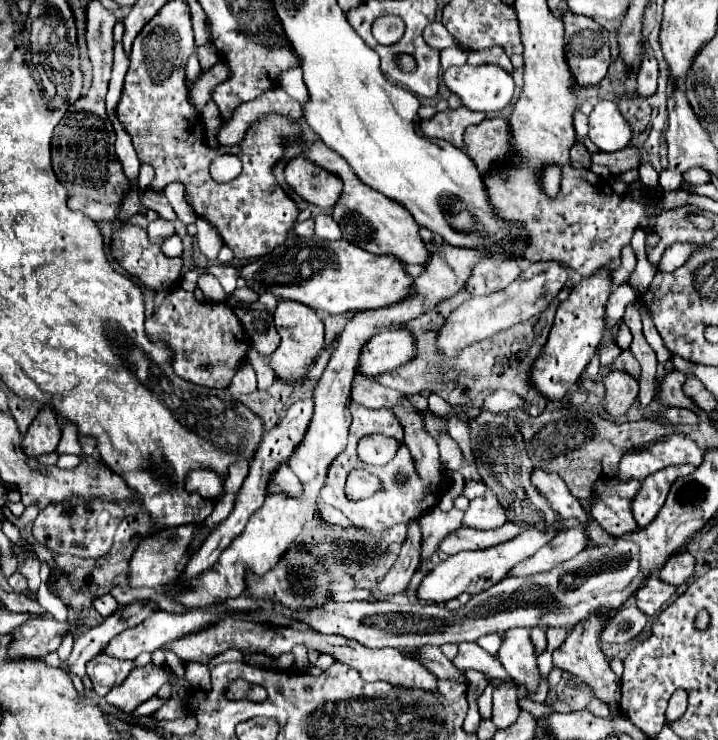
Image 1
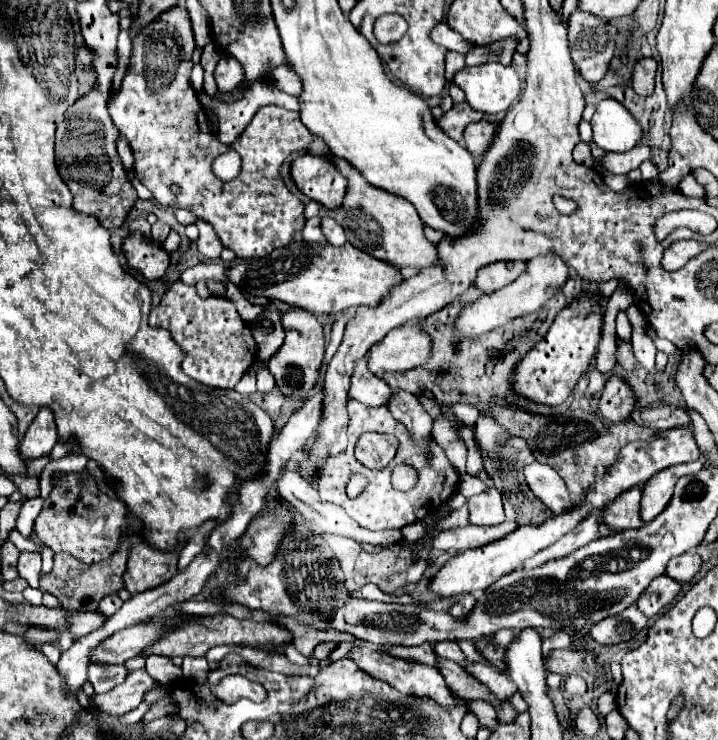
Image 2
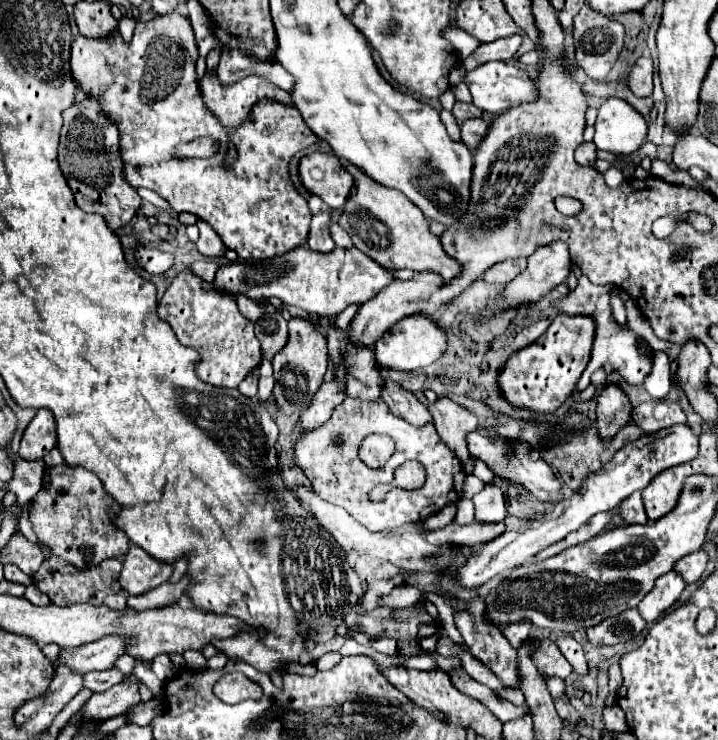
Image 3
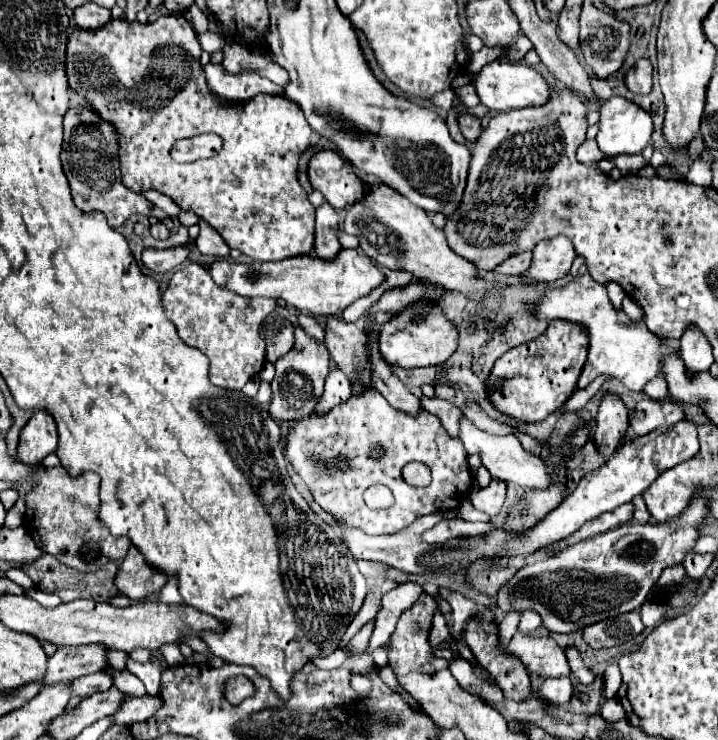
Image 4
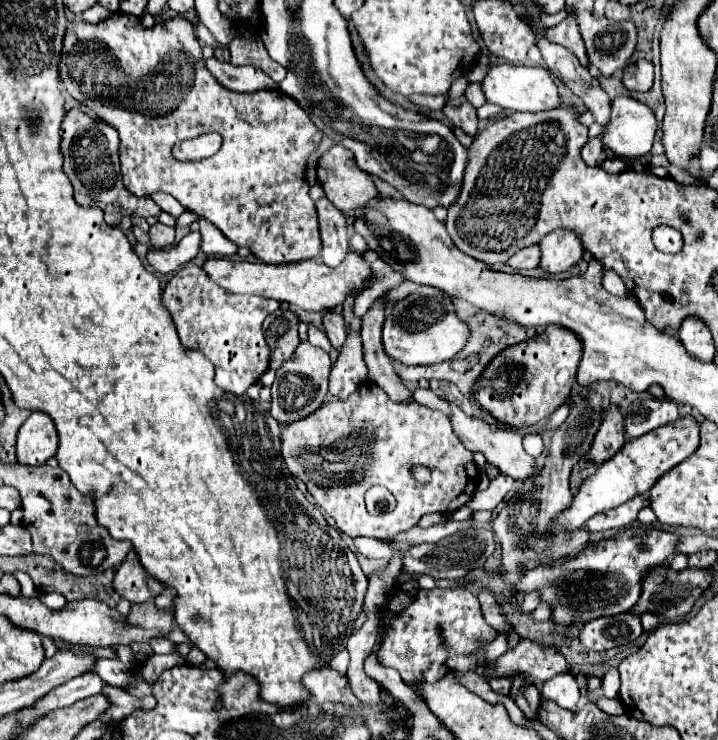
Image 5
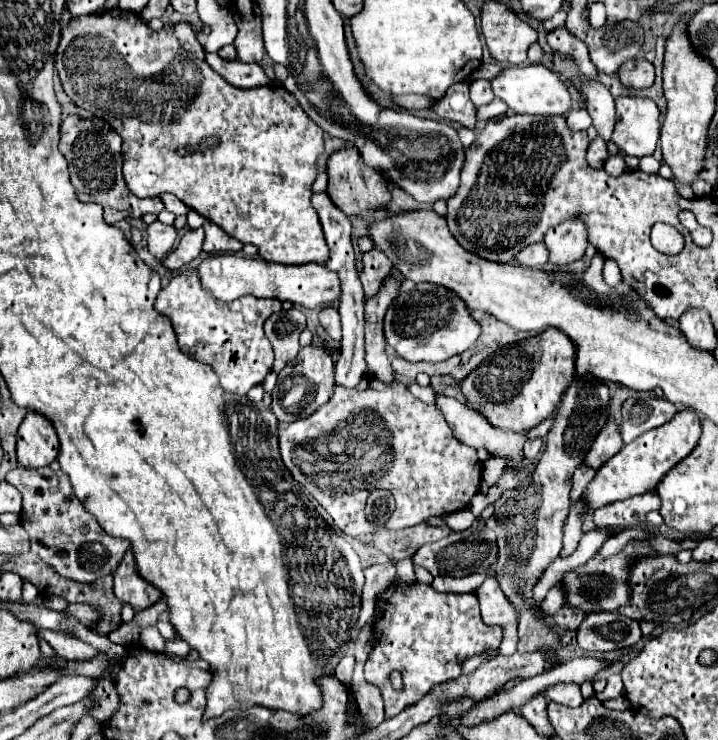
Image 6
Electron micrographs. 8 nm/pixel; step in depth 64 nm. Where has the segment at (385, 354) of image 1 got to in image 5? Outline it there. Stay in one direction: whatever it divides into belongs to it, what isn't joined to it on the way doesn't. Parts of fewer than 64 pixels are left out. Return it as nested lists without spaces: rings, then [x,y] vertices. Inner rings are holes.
[[[420,286],[406,298],[398,300],[384,320],[382,344],[386,354],[406,366],[428,366],[446,362],[456,356],[468,340],[468,326],[454,314],[452,302],[438,288]]]

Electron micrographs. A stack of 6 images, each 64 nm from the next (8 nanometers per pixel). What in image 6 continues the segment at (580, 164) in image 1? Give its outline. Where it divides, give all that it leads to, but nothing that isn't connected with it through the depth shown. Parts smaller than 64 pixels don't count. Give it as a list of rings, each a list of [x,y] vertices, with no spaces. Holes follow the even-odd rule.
[[[590,144],[586,150],[586,160],[592,168],[602,168],[604,162],[608,158],[608,150],[606,144]]]

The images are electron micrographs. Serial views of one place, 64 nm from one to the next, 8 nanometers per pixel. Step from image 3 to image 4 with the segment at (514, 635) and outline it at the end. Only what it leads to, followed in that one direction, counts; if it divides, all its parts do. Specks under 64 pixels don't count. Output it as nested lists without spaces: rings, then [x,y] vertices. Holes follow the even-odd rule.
[[[524,612],[524,614],[522,614],[522,620],[518,622],[518,632],[530,634],[530,632],[534,632],[534,630],[540,628],[540,626],[542,626],[542,624],[540,624],[538,616],[534,616],[534,612]]]

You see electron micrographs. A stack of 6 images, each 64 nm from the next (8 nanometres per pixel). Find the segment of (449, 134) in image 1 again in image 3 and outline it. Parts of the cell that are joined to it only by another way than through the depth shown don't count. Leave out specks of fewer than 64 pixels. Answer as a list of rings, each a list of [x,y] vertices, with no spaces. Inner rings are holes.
[[[456,102],[452,114],[454,114],[458,126],[464,124],[466,120],[470,120],[470,118],[482,118],[482,110],[480,108],[474,108],[474,104],[464,104],[464,102]]]

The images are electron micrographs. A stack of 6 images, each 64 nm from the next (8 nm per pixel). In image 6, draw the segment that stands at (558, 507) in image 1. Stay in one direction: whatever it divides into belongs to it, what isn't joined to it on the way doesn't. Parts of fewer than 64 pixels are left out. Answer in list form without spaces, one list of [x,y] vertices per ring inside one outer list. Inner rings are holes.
[[[438,394],[438,396],[436,396],[436,406],[442,410],[442,414],[446,416],[446,420],[448,420],[448,424],[450,424],[450,428],[452,428],[452,432],[454,432],[454,436],[456,436],[462,444],[466,444],[466,446],[470,446],[470,448],[476,448],[476,450],[478,450],[478,448],[486,448],[486,450],[492,454],[492,458],[504,458],[504,460],[506,460],[506,466],[508,466],[510,470],[520,470],[520,468],[524,468],[526,456],[524,456],[524,452],[522,452],[522,446],[524,446],[524,442],[526,442],[526,432],[512,432],[512,430],[496,428],[496,426],[492,426],[484,416],[480,416],[478,412],[474,412],[470,406],[458,402],[456,398],[448,398],[448,396]]]

